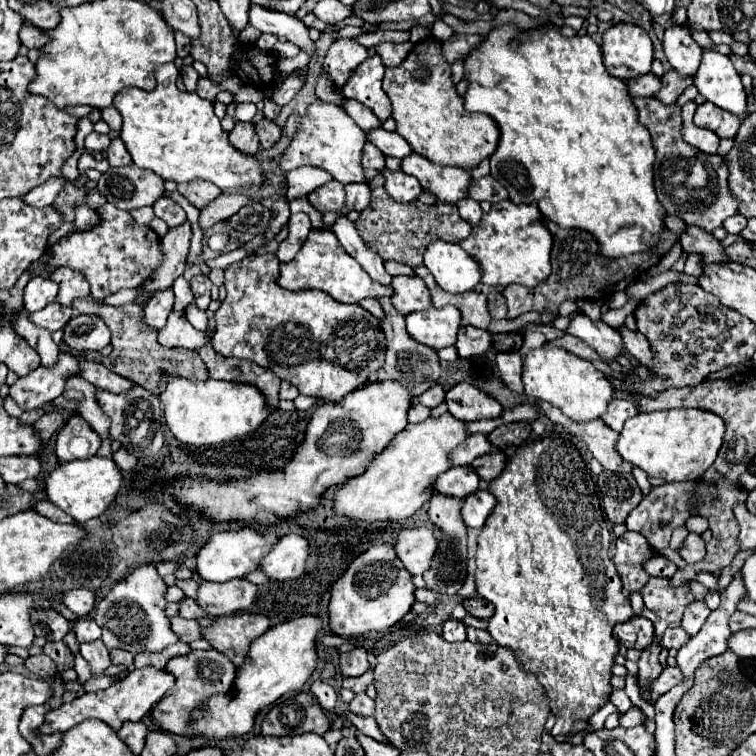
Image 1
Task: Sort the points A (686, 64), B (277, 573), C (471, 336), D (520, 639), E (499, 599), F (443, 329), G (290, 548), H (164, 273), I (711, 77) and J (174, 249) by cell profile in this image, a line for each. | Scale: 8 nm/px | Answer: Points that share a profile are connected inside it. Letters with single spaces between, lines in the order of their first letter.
A
B G
C
D E
F
H J
I

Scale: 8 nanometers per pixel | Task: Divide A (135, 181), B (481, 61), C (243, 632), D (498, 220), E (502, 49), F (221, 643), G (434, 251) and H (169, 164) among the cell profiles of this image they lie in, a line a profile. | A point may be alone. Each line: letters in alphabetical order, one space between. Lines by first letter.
A
B E
C F
D
G
H

